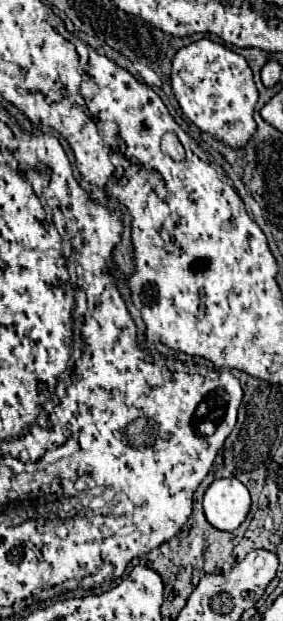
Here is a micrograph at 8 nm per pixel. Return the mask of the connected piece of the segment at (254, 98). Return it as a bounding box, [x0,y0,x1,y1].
[170,38,258,148]

